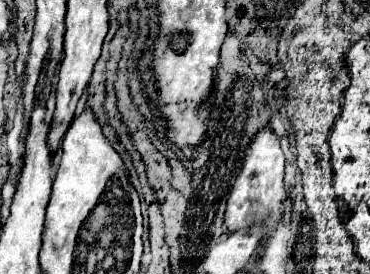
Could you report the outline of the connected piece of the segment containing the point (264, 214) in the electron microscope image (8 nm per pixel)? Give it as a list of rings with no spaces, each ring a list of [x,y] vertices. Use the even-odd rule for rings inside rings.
[[[260,128],[252,136],[250,144],[246,146],[242,170],[236,176],[230,196],[228,196],[228,208],[226,208],[226,216],[224,216],[226,232],[236,232],[246,226],[252,226],[256,220],[266,220],[268,232],[260,240],[260,244],[268,242],[268,238],[274,234],[274,228],[280,220],[280,202],[286,198],[284,184],[282,184],[284,162],[286,162],[286,154],[282,150],[282,136],[278,136],[274,130]]]

